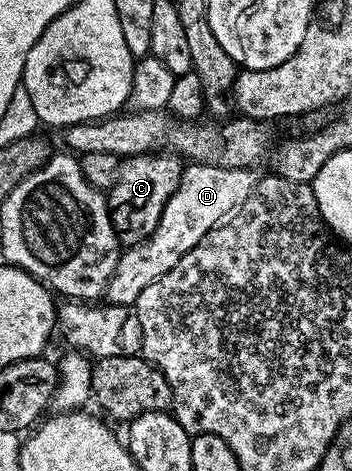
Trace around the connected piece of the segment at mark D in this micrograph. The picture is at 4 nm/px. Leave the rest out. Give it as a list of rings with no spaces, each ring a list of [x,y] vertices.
[[[189,163],[181,172],[180,185],[175,189],[175,193],[171,193],[163,209],[163,217],[159,217],[155,233],[151,233],[151,237],[147,237],[141,243],[122,250],[104,298],[113,305],[136,304],[139,293],[143,293],[147,285],[159,281],[163,273],[175,269],[182,257],[191,249],[195,249],[195,245],[199,245],[199,241],[203,241],[203,237],[207,237],[209,231],[220,227],[237,208],[243,206],[258,181],[258,176],[252,175],[253,173],[248,167],[212,167],[206,163]]]

